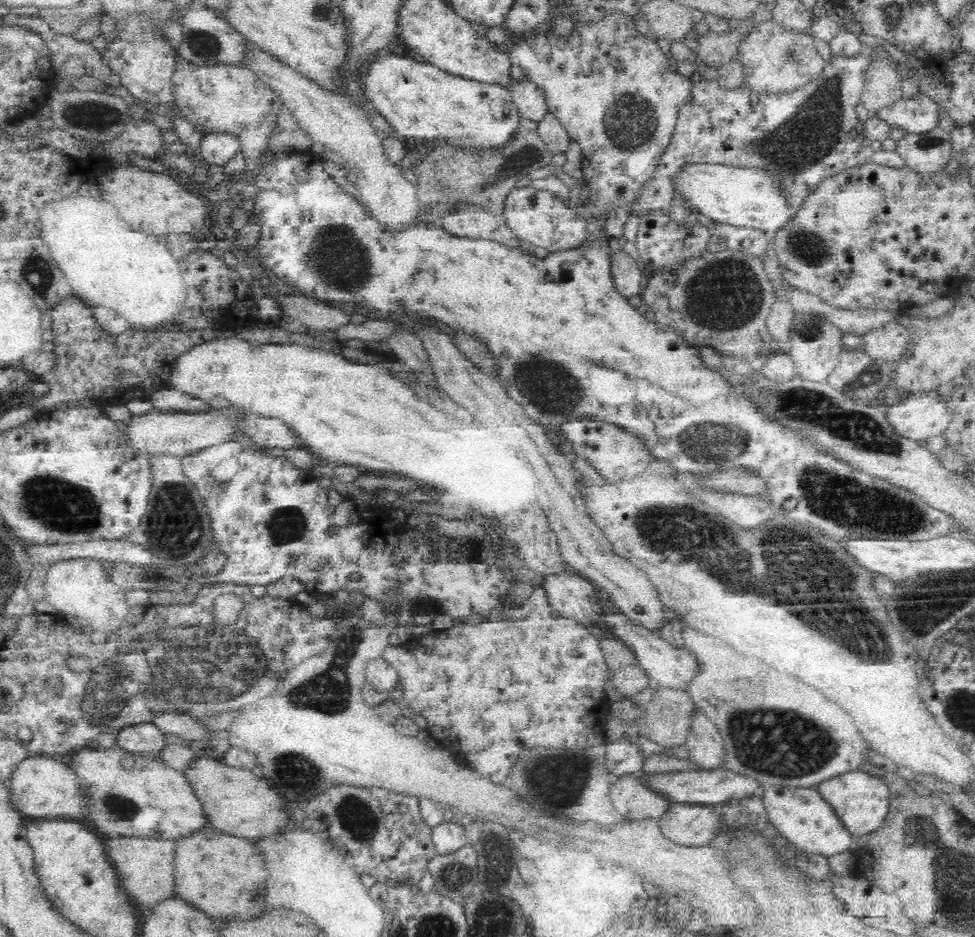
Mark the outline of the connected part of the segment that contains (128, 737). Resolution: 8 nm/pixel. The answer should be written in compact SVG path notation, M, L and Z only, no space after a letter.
M139 723L121 729L113 736L113 744L126 752L160 758L161 750L172 741L168 733L162 732L154 723Z

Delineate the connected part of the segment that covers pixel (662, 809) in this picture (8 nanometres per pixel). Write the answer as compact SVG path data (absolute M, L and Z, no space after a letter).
M641 773L613 779L611 801L617 812L628 820L659 820L672 804L665 794L654 790L647 782L647 775Z

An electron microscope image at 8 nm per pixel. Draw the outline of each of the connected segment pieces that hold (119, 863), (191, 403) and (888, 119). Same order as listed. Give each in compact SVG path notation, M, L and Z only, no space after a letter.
M116 838L106 842L108 856L114 862L116 876L120 878L122 888L134 898L140 906L138 914L143 914L142 908L150 908L152 904L176 896L174 892L174 850L176 842L170 840L144 840L144 838Z
M167 385L150 394L147 403L149 406L164 411L206 411L210 410L210 403L204 403L199 398L172 389Z
M928 96L900 99L894 106L880 110L876 117L884 120L895 134L928 133L940 124L940 109Z

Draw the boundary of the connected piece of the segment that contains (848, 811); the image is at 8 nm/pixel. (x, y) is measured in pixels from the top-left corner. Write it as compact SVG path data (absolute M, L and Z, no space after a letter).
M861 768L821 782L816 788L853 837L864 836L872 830L880 829L893 809L894 803L888 785L881 778Z

